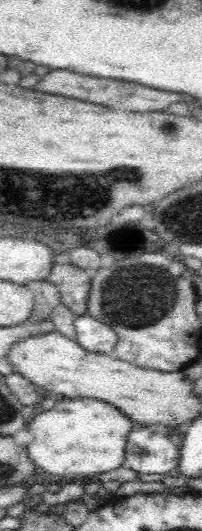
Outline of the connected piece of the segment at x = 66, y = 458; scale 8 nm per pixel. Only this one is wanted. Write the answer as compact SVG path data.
M64 399L56 407L43 410L27 424L33 436L26 444L32 463L58 477L89 480L98 473L112 471L124 461L124 445L132 430L132 421L112 404L96 399Z

